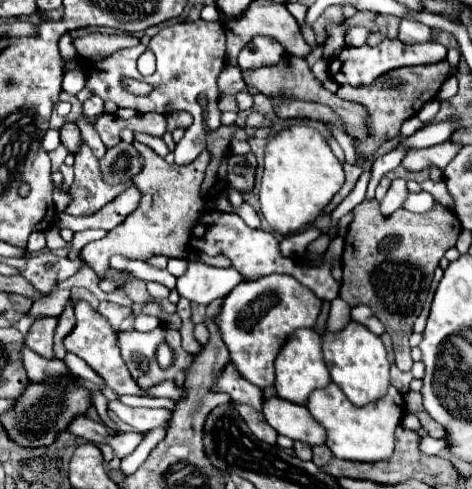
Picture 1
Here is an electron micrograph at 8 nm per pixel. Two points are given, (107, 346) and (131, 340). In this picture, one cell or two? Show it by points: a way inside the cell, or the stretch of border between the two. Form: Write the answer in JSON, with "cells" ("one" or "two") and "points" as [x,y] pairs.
{"cells":"two","points":[[117,333],[118,347],[121,349],[122,359],[125,361],[131,376],[142,389],[149,389],[151,386],[160,384],[165,380],[175,379]]}

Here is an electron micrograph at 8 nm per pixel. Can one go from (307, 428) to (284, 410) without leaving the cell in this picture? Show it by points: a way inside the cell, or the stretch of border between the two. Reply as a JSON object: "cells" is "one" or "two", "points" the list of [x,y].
{"cells":"one","points":[[293,425]]}

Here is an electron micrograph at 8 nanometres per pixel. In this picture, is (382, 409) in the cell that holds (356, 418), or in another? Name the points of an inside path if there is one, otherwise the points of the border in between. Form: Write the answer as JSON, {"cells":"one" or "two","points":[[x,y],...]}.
{"cells":"one","points":[[370,419]]}

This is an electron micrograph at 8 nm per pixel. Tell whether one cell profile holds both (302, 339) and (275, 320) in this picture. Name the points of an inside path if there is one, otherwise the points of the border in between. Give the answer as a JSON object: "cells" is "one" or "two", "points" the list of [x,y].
{"cells":"two","points":[[274,387],[274,363],[284,341],[295,330],[312,328]]}

